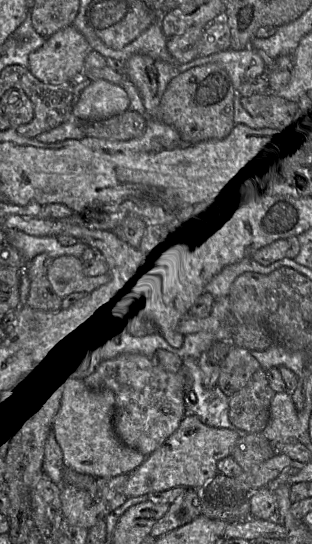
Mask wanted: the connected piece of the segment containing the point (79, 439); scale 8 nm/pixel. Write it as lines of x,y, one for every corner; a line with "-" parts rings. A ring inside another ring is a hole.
65,380
60,407
52,423
65,467
97,478
130,474
143,463
146,456
118,438
113,425
114,406
112,390
90,389
83,380

